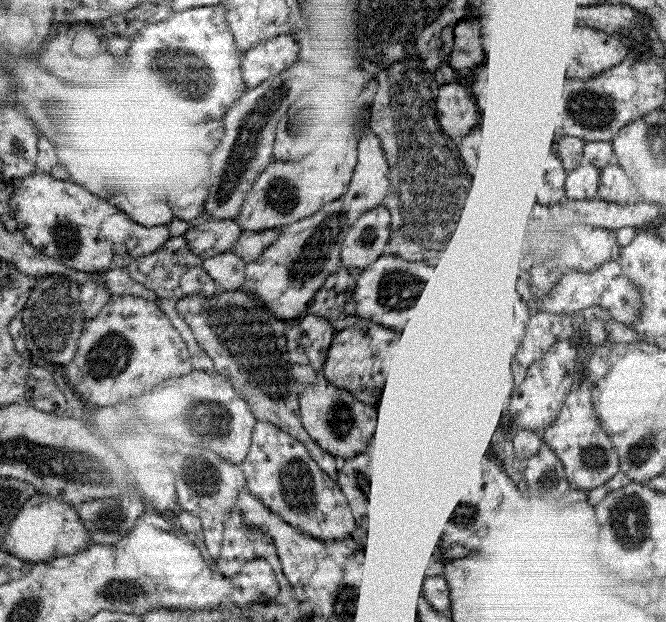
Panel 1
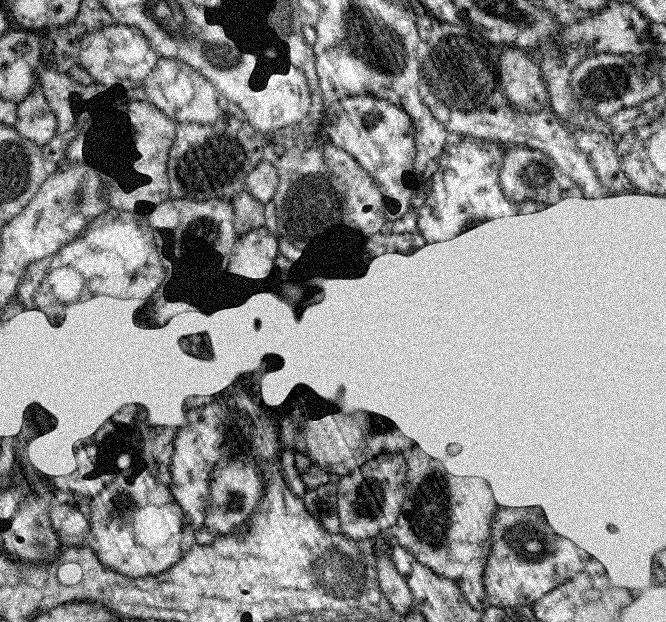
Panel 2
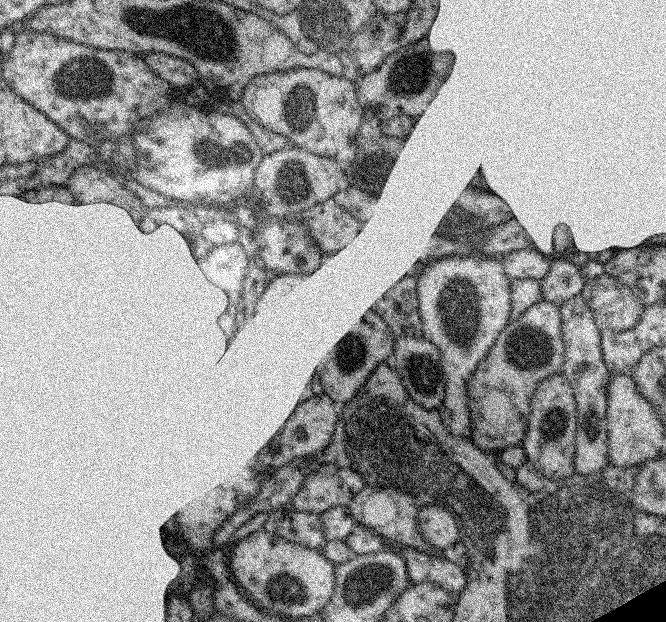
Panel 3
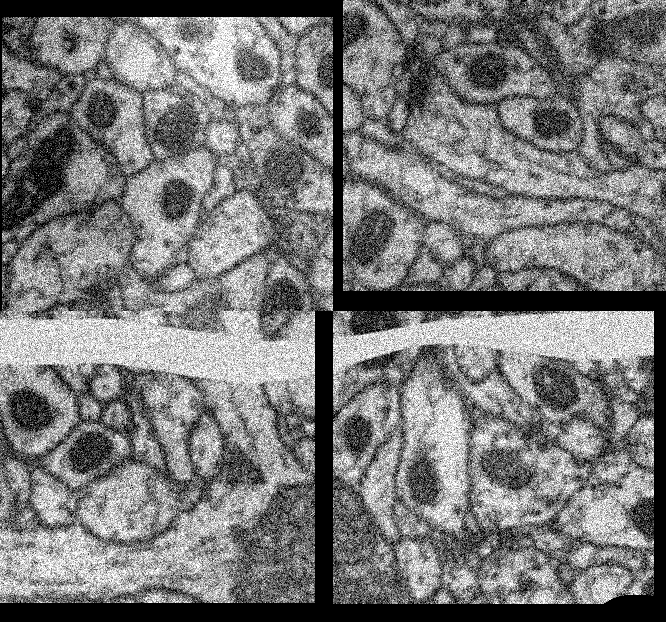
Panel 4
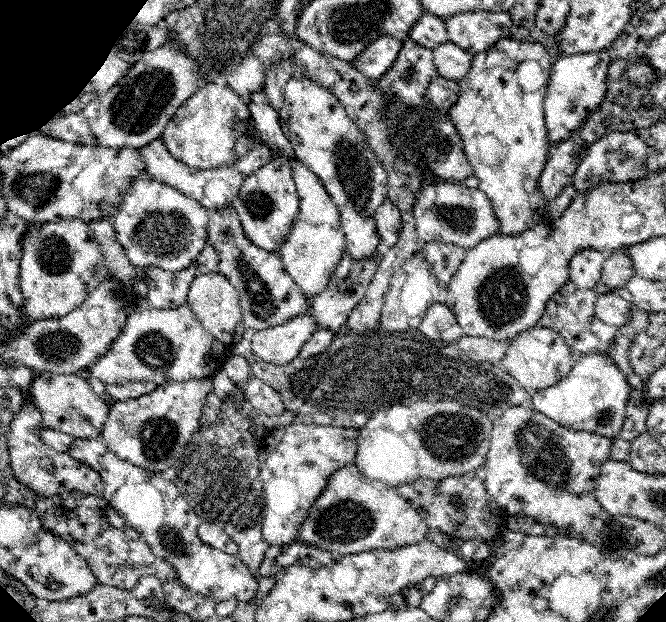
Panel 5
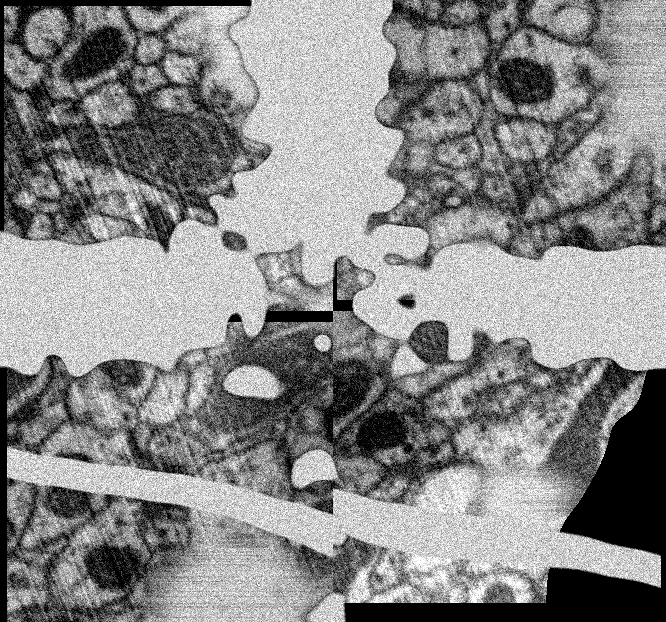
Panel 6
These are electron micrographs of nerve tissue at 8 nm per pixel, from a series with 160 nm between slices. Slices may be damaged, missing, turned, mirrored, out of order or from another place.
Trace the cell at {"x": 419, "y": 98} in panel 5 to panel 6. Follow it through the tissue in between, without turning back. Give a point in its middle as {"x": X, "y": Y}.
{"x": 144, "y": 78}

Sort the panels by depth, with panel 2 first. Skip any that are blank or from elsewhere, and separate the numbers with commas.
2, 4, 3, 1, 6, 5

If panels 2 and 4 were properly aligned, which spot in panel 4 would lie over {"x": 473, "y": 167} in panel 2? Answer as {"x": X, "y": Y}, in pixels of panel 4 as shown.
{"x": 445, "y": 62}

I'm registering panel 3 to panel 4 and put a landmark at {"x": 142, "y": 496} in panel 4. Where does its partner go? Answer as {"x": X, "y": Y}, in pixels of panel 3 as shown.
{"x": 418, "y": 603}

